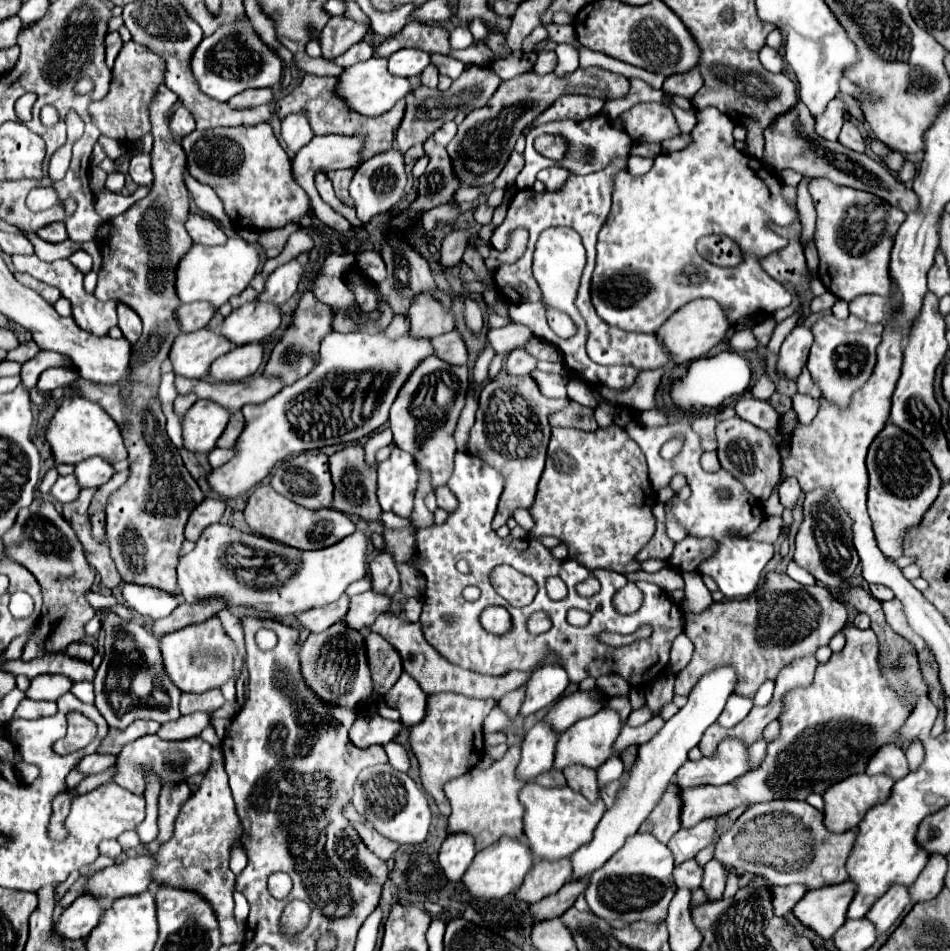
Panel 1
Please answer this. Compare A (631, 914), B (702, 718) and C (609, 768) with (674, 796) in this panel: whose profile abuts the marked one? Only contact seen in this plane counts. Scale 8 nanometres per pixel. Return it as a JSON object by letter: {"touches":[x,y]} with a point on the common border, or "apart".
{"A":{"touches":[653,836]},"B":{"touches":[655,805]},"C":"apart"}

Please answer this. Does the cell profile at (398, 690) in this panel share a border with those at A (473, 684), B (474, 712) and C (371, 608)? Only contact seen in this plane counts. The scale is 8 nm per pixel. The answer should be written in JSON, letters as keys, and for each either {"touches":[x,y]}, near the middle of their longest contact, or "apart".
{"A":{"touches":[416,681]},"B":{"touches":[424,716]},"C":"apart"}

